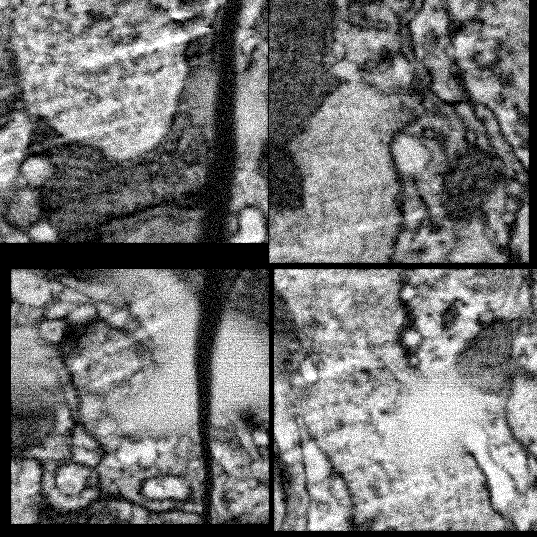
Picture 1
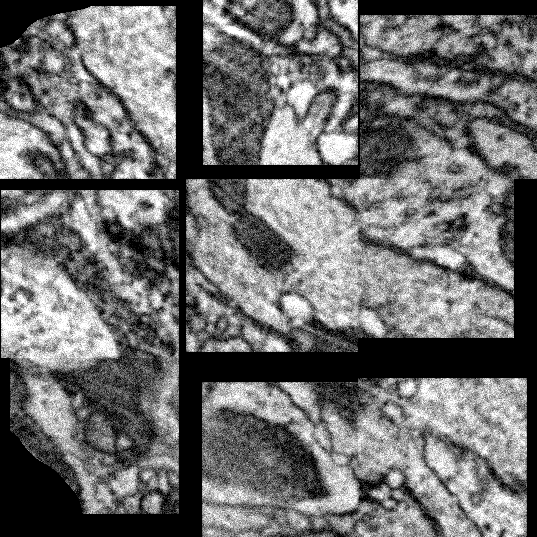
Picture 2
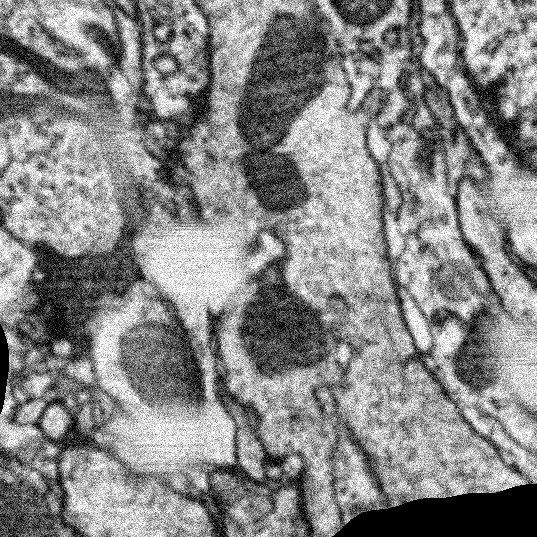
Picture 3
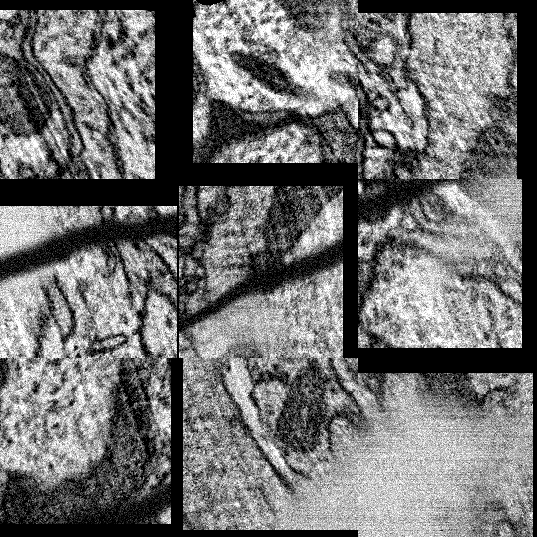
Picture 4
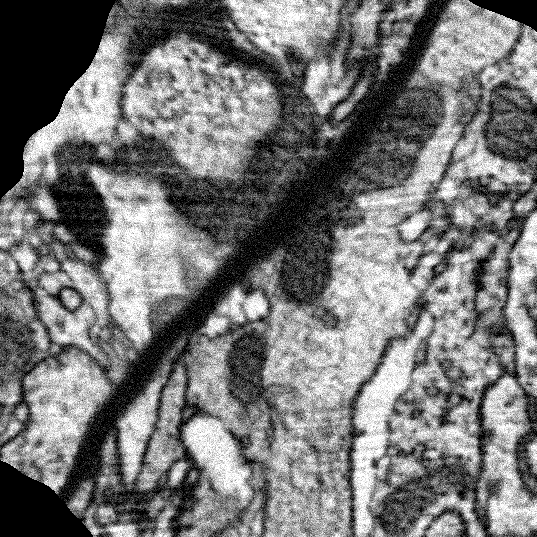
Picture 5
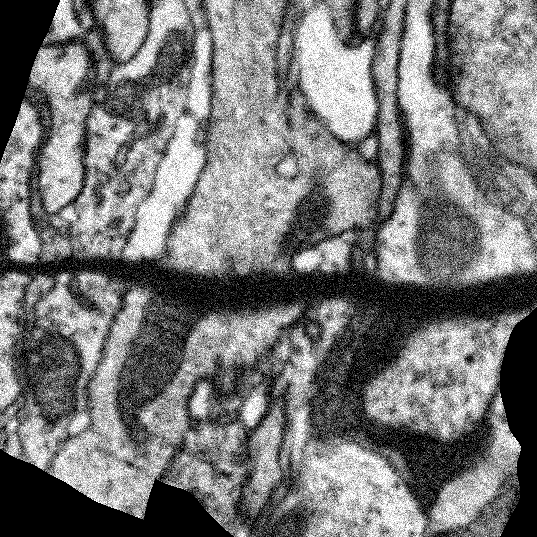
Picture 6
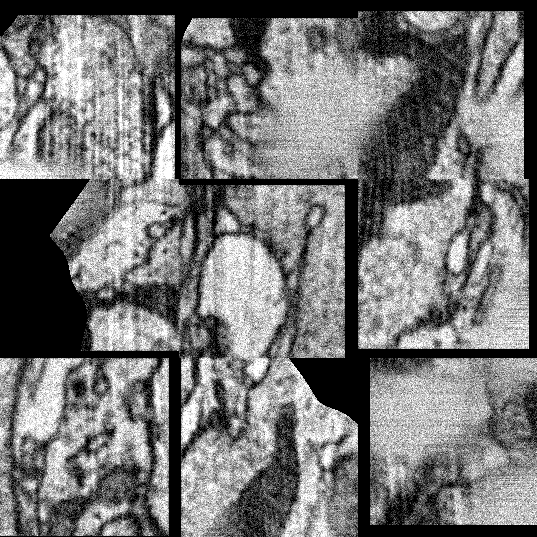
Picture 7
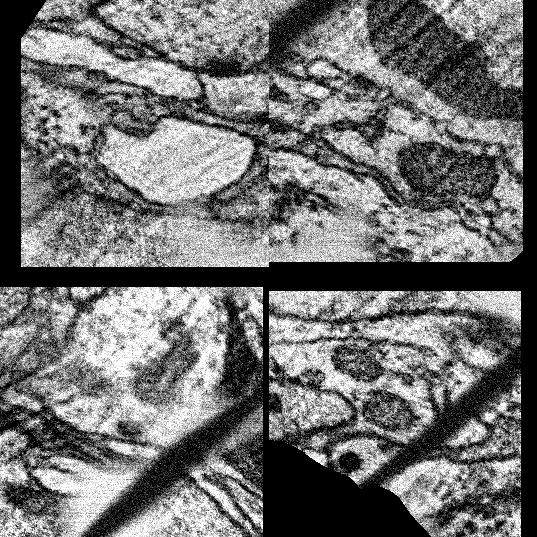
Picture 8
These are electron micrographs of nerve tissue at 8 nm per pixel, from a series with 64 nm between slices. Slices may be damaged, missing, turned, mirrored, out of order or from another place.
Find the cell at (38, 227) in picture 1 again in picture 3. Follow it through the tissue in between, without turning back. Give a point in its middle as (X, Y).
(61, 347)

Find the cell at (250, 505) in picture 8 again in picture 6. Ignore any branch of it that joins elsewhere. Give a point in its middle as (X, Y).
(265, 473)

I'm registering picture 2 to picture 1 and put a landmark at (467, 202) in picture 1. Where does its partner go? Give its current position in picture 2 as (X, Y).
(387, 173)

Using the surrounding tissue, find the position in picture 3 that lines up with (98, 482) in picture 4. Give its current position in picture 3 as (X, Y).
(115, 247)

